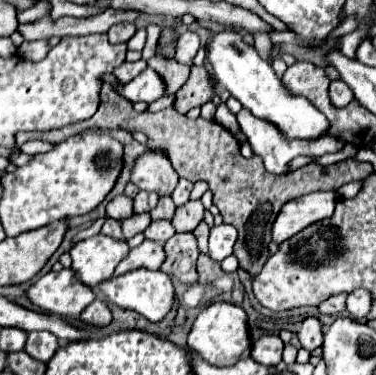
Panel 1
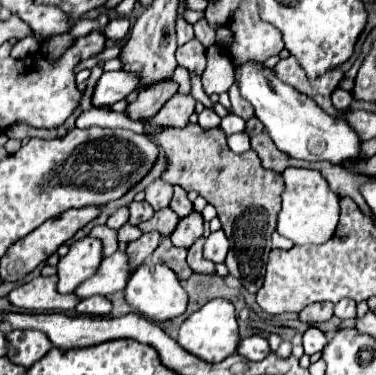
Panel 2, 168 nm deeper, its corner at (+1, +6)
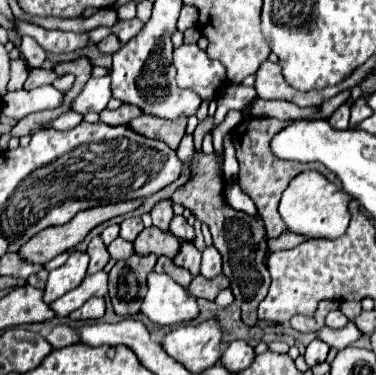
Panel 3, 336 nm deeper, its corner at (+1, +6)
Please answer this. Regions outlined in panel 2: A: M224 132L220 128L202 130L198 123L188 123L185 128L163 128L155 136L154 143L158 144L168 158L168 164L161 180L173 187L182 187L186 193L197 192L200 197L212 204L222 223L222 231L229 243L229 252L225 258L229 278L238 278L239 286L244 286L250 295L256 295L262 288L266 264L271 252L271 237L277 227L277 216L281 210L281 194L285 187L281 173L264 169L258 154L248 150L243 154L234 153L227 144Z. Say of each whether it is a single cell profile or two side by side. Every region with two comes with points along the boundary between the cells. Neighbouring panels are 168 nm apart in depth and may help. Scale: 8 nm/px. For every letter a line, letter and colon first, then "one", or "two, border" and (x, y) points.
A: one

